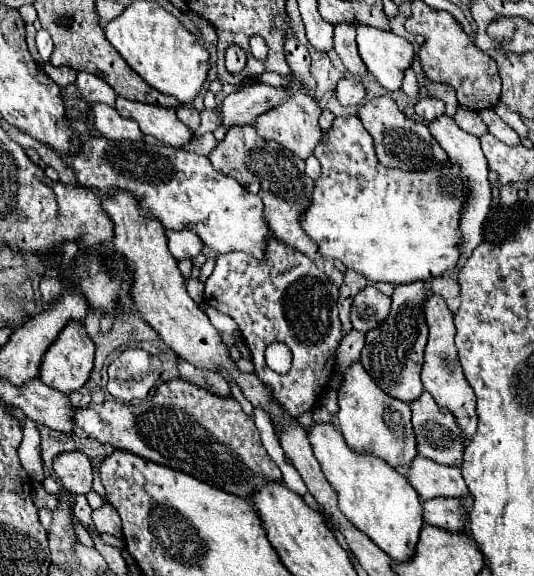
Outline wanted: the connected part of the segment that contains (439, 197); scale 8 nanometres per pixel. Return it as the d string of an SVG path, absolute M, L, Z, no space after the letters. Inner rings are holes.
M336 117L332 127L324 131L322 141L314 149L322 165L320 177L314 181L314 191L308 209L302 213L302 229L318 245L318 255L324 261L342 261L346 269L354 269L368 281L412 283L432 281L450 271L458 259L458 217L464 201L464 189L458 181L458 167L432 165L430 171L406 173L386 169L378 163L374 145L358 117Z

